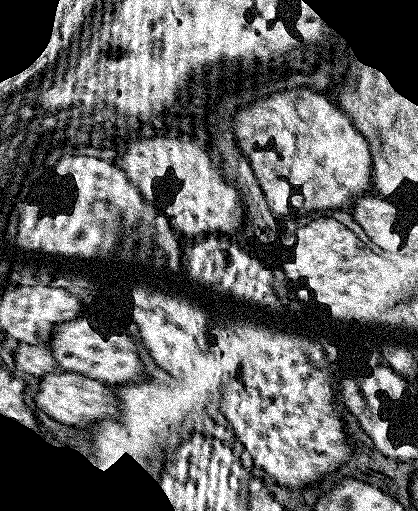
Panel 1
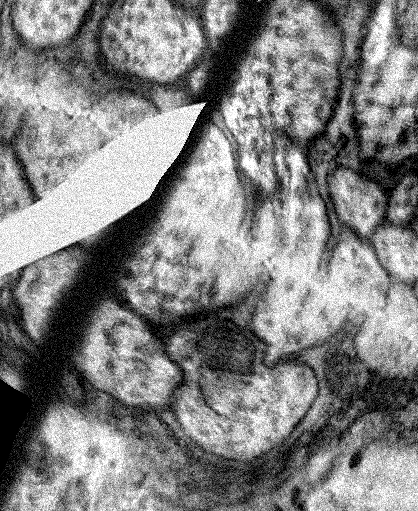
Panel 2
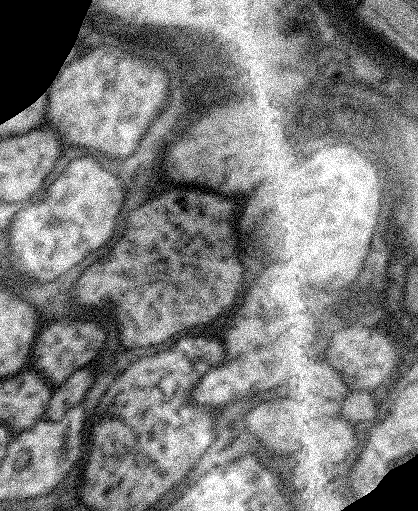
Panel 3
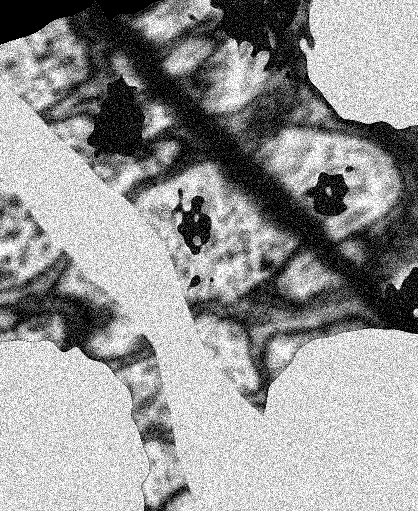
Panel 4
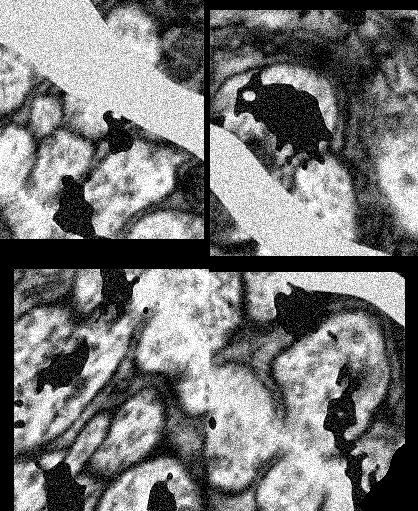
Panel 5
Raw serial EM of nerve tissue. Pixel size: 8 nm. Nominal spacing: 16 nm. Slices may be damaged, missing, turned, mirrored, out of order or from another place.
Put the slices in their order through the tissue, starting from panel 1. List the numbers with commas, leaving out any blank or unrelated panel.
1, 4, 3, 2, 5

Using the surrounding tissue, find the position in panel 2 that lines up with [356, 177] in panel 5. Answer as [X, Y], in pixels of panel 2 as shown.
[126, 411]

